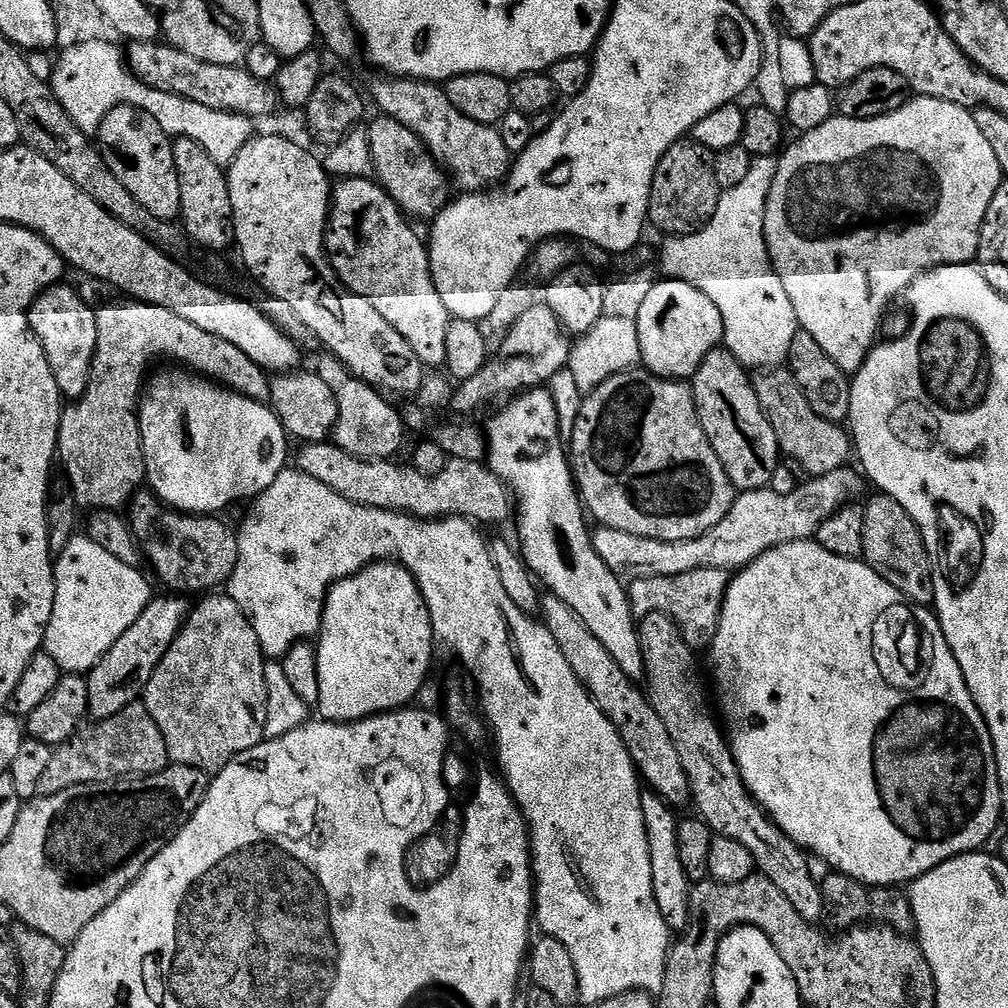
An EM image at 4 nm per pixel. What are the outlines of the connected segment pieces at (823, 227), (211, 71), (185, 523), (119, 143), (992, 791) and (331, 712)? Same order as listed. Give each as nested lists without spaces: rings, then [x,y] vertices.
[[[916,96],[909,100],[906,106],[882,118],[863,120],[836,114],[832,119],[822,122],[818,130],[805,132],[796,139],[800,140],[794,141],[792,145],[789,143],[783,149],[776,166],[774,186],[770,186],[770,194],[766,198],[766,246],[774,270],[778,278],[782,278],[782,287],[794,305],[794,314],[802,331],[810,334],[830,356],[831,362],[837,363],[842,371],[855,374],[877,343],[876,331],[884,320],[888,303],[895,296],[903,297],[911,284],[926,272],[951,264],[971,264],[977,259],[980,251],[980,231],[984,225],[986,210],[990,210],[990,201],[994,199],[994,190],[998,190],[1002,173],[998,158],[994,155],[990,142],[983,136],[982,130],[978,130],[978,122],[974,122],[972,112],[962,106],[954,106],[954,102],[942,102],[929,96]]]
[[[167,42],[129,43],[126,48],[126,67],[146,86],[181,96],[190,102],[198,102],[198,106],[210,106],[210,110],[222,110],[259,118],[259,116],[270,115],[275,108],[278,108],[278,93],[269,81],[254,78],[254,74],[250,74],[243,66],[234,64],[218,66],[214,62],[202,62],[202,58],[193,58],[190,54],[186,54],[186,50],[178,50],[173,44]]]
[[[140,490],[127,505],[126,519],[147,567],[156,571],[169,593],[208,594],[231,580],[238,562],[237,533],[233,529],[231,532],[215,515],[178,512],[164,505],[151,491]]]
[[[129,104],[110,110],[110,114],[102,118],[98,144],[104,151],[104,161],[114,178],[118,178],[118,182],[122,182],[122,186],[126,186],[126,190],[130,190],[130,194],[134,194],[134,198],[138,198],[138,202],[154,214],[154,218],[175,221],[179,217],[180,187],[172,140],[153,116]]]
[[[815,539],[790,542],[770,550],[766,554],[762,554],[745,568],[739,569],[729,579],[728,589],[724,595],[724,605],[720,611],[718,630],[714,634],[710,645],[711,652],[712,676],[716,679],[716,696],[720,699],[721,713],[719,712],[719,715],[722,717],[723,727],[726,729],[728,744],[732,747],[732,757],[736,759],[736,765],[742,774],[744,785],[748,787],[748,793],[760,803],[761,808],[772,817],[772,821],[799,848],[803,848],[805,853],[822,858],[828,864],[829,869],[839,872],[841,876],[849,876],[852,880],[859,882],[859,884],[904,886],[918,879],[922,874],[934,870],[939,864],[946,862],[950,858],[964,856],[967,852],[981,851],[984,843],[990,838],[990,834],[994,834],[994,830],[1001,824],[1002,816],[1000,816],[1000,811],[1005,811],[1006,806],[1002,802],[1002,794],[1000,793],[998,766],[996,765],[996,755],[990,738],[990,730],[970,694],[970,686],[966,686],[966,678],[962,678],[962,666],[958,666],[958,658],[954,658],[954,654],[942,634],[940,621],[937,620],[935,611],[929,610],[925,605],[913,604],[911,600],[907,600],[901,592],[894,590],[894,586],[890,586],[890,582],[886,582],[886,578],[882,578],[868,564],[865,564],[863,559],[851,560],[850,558],[842,558],[838,554],[830,554],[830,550],[826,550],[821,544],[816,543]]]
[[[399,562],[369,564],[353,576],[333,584],[324,599],[316,657],[318,658],[318,702],[315,707],[328,722],[351,722],[407,708],[424,688],[432,668],[432,615],[415,578]]]

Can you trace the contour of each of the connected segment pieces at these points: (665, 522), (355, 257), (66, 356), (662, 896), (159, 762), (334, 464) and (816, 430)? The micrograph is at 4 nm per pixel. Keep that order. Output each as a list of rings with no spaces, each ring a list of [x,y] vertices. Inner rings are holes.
[[[629,370],[614,374],[609,380],[602,382],[602,386],[598,386],[593,392],[587,393],[583,397],[583,404],[577,416],[570,443],[570,463],[587,515],[591,519],[593,516],[597,520],[595,522],[597,525],[622,530],[626,534],[638,534],[638,538],[654,538],[662,542],[682,542],[698,538],[702,534],[706,534],[706,530],[718,526],[718,522],[722,522],[722,518],[726,518],[730,506],[738,495],[722,462],[718,462],[718,454],[714,454],[714,446],[710,446],[710,442],[702,430],[691,387],[679,380],[663,380],[662,377],[655,376],[653,372],[647,370]]]
[[[354,176],[344,178],[333,187],[332,207],[328,213],[328,230],[324,234],[324,247],[328,261],[336,272],[336,277],[351,292],[366,298],[402,338],[410,345],[410,350],[429,369],[444,368],[446,362],[446,330],[453,317],[450,315],[449,301],[438,294],[432,277],[432,267],[425,241],[411,228],[409,217],[390,198],[390,194],[375,179]]]
[[[53,286],[47,288],[36,297],[32,307],[28,309],[28,325],[38,338],[42,350],[46,354],[46,362],[50,362],[50,370],[54,374],[54,382],[58,382],[58,390],[65,401],[75,402],[82,394],[86,394],[86,386],[90,382],[90,370],[94,362],[94,354],[98,346],[98,322],[96,308],[82,302],[75,287]]]
[[[648,790],[642,795],[642,822],[646,822],[646,842],[650,842],[650,879],[654,882],[654,902],[662,914],[662,922],[668,924],[673,933],[683,934],[690,920],[690,894],[694,887],[692,880],[686,878],[686,869],[682,866],[678,851],[678,816],[675,816],[673,805],[668,804],[655,792]]]
[[[142,702],[128,704],[114,718],[85,723],[65,744],[53,747],[50,763],[42,773],[39,795],[62,794],[62,790],[83,784],[109,784],[111,780],[153,776],[169,763],[166,738],[158,730],[158,722],[150,718],[150,710]]]
[[[334,442],[305,443],[300,449],[301,452],[294,456],[295,467],[310,478],[318,478],[322,486],[330,486],[330,490],[342,494],[355,504],[406,512],[417,520],[467,518],[480,526],[500,524],[514,512],[511,491],[492,473],[491,468],[478,460],[449,459],[442,474],[427,476],[407,463],[360,460]]]
[[[787,367],[757,371],[752,384],[785,457],[797,459],[813,477],[830,474],[849,463],[854,452],[849,433],[840,424],[832,424],[814,412]]]

